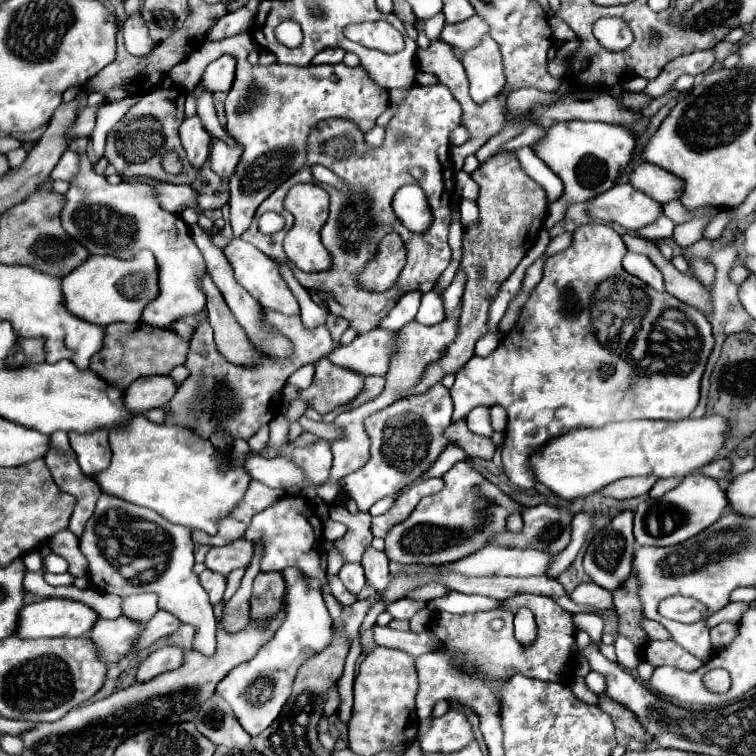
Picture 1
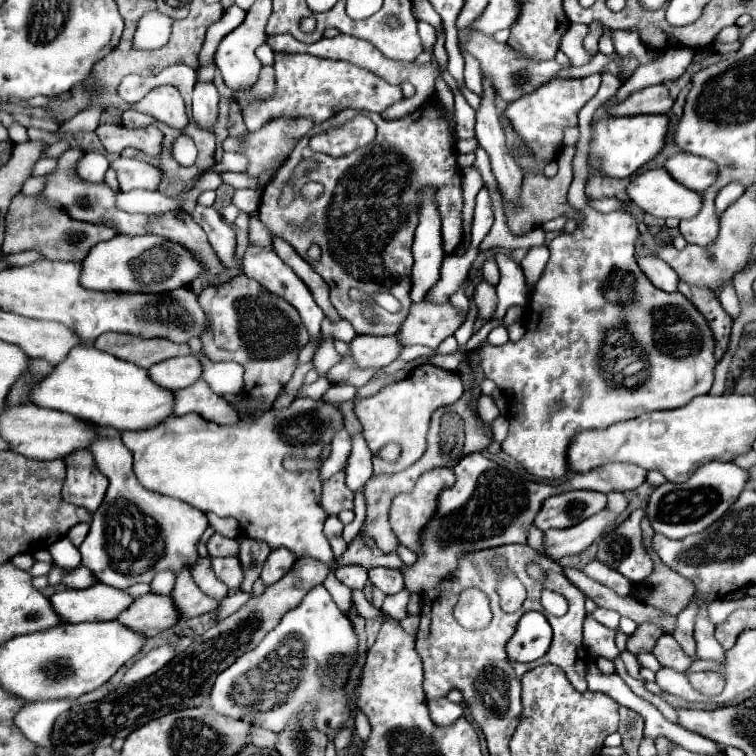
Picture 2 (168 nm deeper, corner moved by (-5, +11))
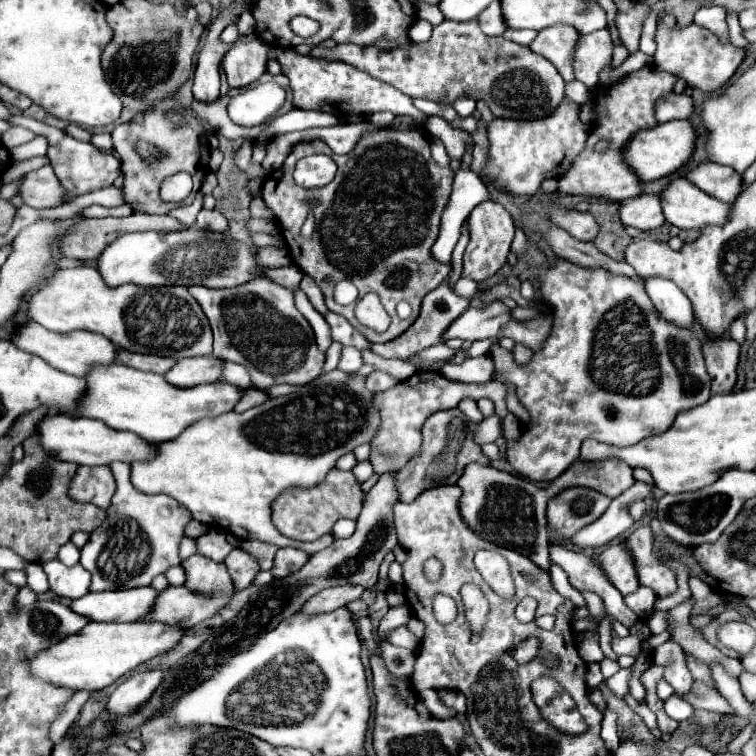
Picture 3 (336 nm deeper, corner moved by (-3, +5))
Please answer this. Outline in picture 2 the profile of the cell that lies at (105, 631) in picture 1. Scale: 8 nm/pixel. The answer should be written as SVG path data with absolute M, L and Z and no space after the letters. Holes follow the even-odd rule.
M148 593L138 597L126 611L122 611L118 621L130 629L138 629L138 633L152 637L170 629L170 625L176 625L180 617L170 595Z

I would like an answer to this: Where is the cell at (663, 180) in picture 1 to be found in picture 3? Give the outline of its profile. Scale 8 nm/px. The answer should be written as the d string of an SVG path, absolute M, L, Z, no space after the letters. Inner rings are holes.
M700 163L692 171L686 173L688 181L700 187L704 193L724 201L724 203L734 203L736 195L742 191L742 177L732 171L730 167L716 165L716 163Z

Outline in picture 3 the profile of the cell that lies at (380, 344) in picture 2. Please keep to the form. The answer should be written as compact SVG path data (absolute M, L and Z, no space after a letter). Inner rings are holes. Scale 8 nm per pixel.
M446 277L440 287L436 287L434 291L430 291L422 299L418 319L400 337L396 337L396 339L392 339L388 343L382 343L382 345L372 345L370 351L384 357L384 359L408 359L414 353L418 353L418 351L422 351L422 349L426 349L430 345L440 343L440 331L444 331L444 327L448 327L448 323L452 323L452 319L456 319L456 315L462 315L468 309L468 305L470 305L470 301L458 297L450 287L450 277Z

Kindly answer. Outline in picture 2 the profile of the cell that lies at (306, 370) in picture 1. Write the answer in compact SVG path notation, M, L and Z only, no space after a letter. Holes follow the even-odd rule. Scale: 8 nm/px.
M324 339L322 347L318 349L318 353L316 353L316 357L314 357L314 367L318 369L320 375L326 375L340 359L342 359L342 357L340 357L340 353L336 351L334 341L332 341L332 339Z

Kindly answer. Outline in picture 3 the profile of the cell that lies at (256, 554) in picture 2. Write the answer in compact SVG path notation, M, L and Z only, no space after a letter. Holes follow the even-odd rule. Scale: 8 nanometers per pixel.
M242 541L240 549L246 551L246 553L250 553L260 563L260 571L268 571L272 567L274 553L276 553L274 545L260 543L260 541Z

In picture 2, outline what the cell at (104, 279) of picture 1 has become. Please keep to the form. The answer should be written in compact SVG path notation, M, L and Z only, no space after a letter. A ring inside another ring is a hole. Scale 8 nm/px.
M116 235L110 241L98 243L90 249L84 259L80 283L94 291L140 291L140 293L162 293L180 285L190 285L202 275L202 265L190 253L190 249L168 241L160 235Z

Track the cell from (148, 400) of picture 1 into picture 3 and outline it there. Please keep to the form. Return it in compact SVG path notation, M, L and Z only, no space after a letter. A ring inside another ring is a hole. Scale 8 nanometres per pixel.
M192 357L180 359L164 379L180 389L196 387L202 383L214 383L222 377L222 361L216 357Z

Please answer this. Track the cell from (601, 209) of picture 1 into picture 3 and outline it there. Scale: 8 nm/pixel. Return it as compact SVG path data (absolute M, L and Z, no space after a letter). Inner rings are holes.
M684 177L672 179L660 191L660 203L666 223L684 231L720 225L732 209L732 205L720 203L718 199L706 195Z

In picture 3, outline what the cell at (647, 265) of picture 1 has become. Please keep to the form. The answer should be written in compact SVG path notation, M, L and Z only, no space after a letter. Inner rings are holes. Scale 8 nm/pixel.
M646 277L644 287L660 315L664 319L672 319L672 323L682 327L692 327L692 303L688 303L688 297L666 277Z

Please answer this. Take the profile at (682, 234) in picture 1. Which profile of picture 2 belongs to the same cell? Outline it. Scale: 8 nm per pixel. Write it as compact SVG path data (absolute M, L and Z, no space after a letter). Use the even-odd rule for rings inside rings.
M732 181L730 185L722 187L722 189L718 191L718 197L716 197L716 213L720 215L720 213L722 213L730 203L734 203L742 193L744 193L744 185L742 185L740 181Z

